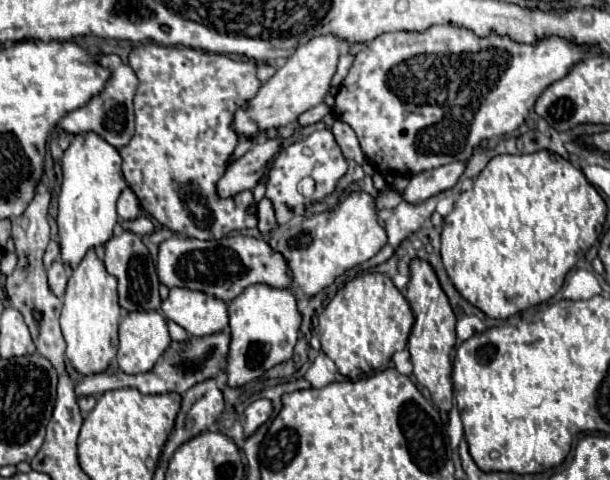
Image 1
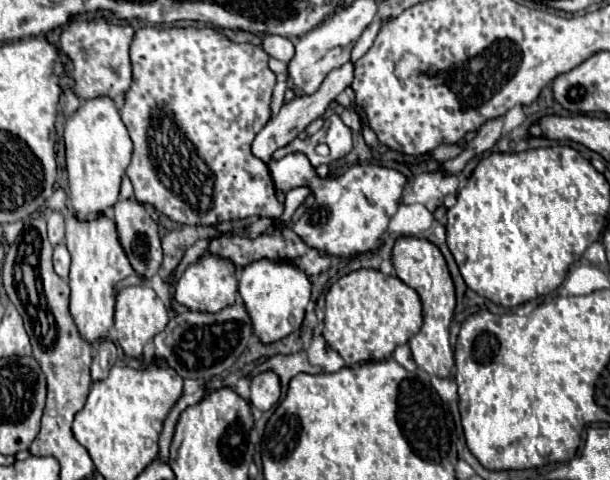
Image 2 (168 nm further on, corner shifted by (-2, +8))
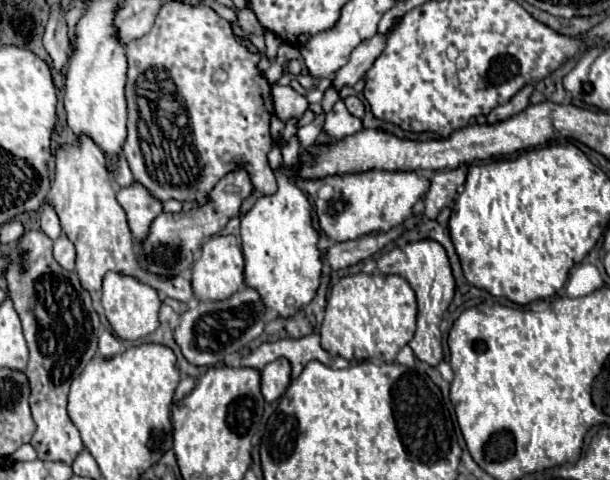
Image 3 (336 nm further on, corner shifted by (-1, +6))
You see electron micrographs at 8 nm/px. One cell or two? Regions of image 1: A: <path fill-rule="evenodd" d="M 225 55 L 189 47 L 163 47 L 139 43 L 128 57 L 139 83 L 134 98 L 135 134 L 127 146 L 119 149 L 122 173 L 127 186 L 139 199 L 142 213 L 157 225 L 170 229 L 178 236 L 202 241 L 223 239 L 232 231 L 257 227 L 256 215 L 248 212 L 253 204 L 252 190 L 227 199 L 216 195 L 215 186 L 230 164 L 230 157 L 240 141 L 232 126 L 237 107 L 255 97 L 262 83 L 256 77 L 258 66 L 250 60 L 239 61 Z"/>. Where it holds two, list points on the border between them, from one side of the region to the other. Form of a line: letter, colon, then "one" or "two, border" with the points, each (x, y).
A: one

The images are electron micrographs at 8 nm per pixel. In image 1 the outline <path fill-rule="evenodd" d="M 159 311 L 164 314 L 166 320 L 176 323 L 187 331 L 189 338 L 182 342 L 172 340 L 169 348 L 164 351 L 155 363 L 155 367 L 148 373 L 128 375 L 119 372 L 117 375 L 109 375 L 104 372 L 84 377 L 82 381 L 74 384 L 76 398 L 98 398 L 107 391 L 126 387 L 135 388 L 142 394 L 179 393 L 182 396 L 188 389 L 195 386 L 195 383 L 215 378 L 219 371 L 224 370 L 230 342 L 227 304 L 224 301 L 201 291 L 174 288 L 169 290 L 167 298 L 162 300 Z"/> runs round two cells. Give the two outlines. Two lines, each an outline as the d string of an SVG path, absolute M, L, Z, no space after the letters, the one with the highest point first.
M171 289L159 311L189 336L207 337L228 330L227 304L201 291Z
M229 330L208 335L207 337L189 336L187 340L183 340L182 342L172 340L169 348L159 357L152 371L140 375L128 375L122 372L119 372L117 375L109 375L109 373L104 372L84 377L82 381L74 384L75 396L76 398L98 398L107 391L126 387L135 388L142 394L179 393L182 396L188 389L195 386L195 383L205 381L205 379L215 378L219 371L224 370L229 342Z

